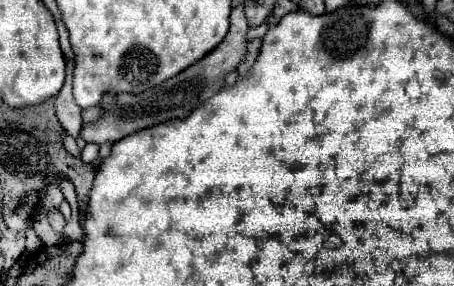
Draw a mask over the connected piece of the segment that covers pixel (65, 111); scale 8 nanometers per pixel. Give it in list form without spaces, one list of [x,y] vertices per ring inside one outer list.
[[[66,60],[66,82],[56,96],[56,114],[64,130],[70,136],[78,138],[82,128],[82,118],[80,118],[80,108],[76,106],[72,96],[72,72],[74,72],[74,60]]]

